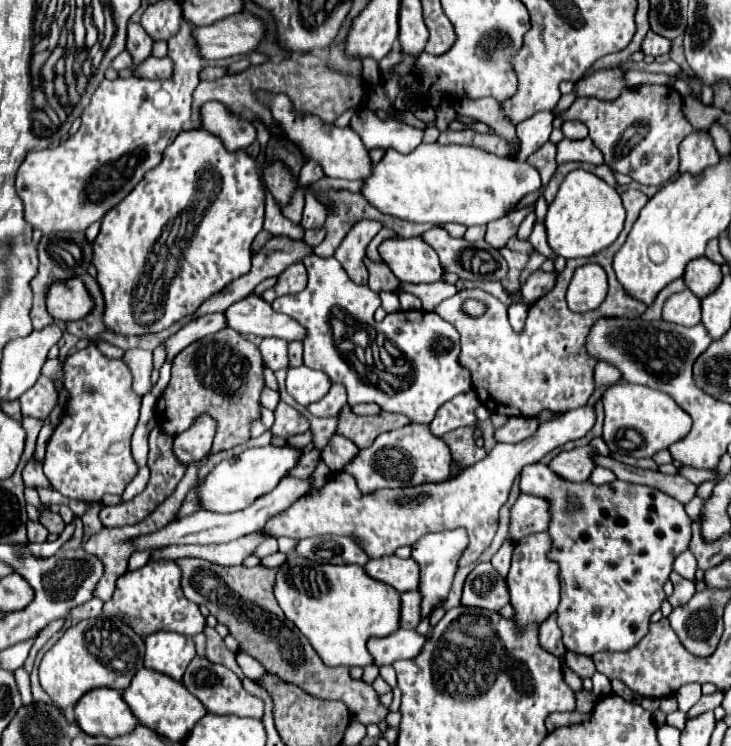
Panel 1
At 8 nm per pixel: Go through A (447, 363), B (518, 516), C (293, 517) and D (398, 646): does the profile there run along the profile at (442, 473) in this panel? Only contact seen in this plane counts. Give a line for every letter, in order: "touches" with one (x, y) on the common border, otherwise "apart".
A: touches (419, 422)
B: apart
C: touches (387, 487)
D: apart

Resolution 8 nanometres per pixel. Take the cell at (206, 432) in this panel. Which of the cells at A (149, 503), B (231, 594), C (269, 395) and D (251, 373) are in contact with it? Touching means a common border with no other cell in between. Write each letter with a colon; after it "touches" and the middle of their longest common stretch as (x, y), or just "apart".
A: touches (175, 455)
B: apart
C: apart
D: touches (194, 422)

